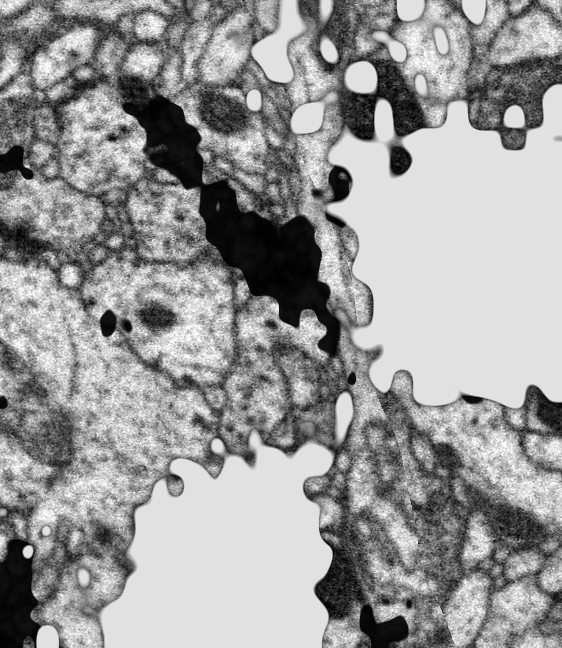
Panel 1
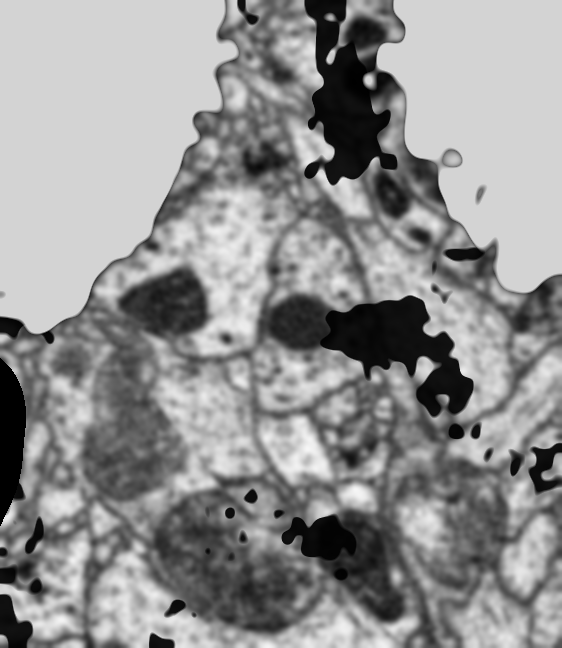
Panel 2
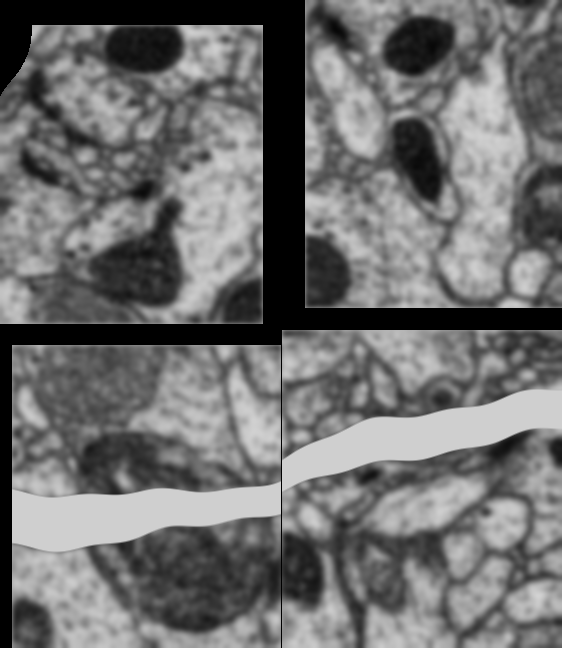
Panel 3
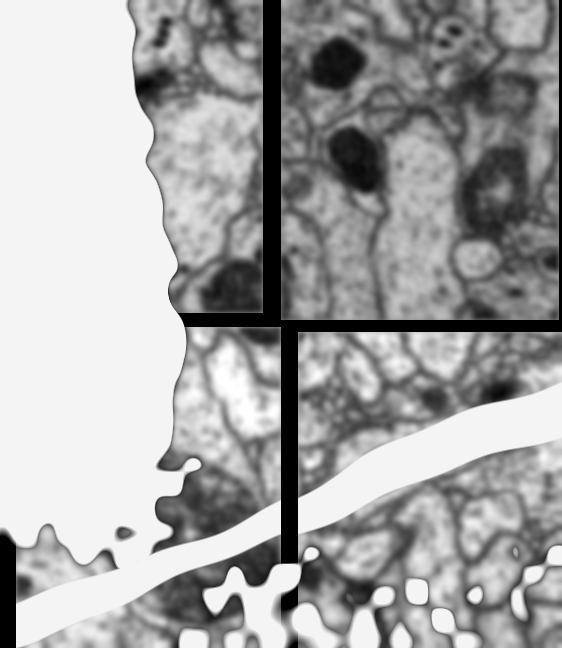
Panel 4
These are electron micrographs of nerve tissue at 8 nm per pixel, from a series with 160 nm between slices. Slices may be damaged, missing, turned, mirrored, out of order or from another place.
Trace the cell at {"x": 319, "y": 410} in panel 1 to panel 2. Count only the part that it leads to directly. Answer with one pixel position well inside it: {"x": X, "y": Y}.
{"x": 353, "y": 434}

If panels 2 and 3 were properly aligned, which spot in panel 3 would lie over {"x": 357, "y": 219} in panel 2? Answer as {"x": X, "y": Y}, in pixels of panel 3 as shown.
{"x": 380, "y": 184}

